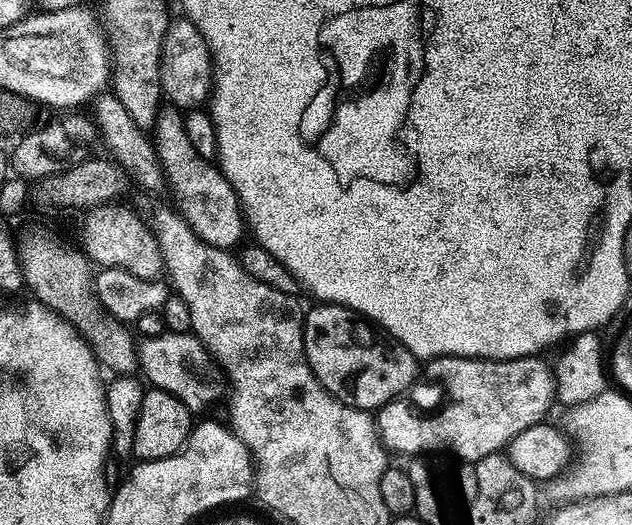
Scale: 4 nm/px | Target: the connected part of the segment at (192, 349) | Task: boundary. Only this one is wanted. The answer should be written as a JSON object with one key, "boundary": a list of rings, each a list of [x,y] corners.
{"boundary":[[[164,331],[156,337],[142,338],[137,345],[137,369],[148,386],[181,399],[181,403],[185,403],[185,407],[192,411],[209,408],[218,399],[219,388],[225,385],[224,378],[211,360],[211,354],[192,332]]]}

